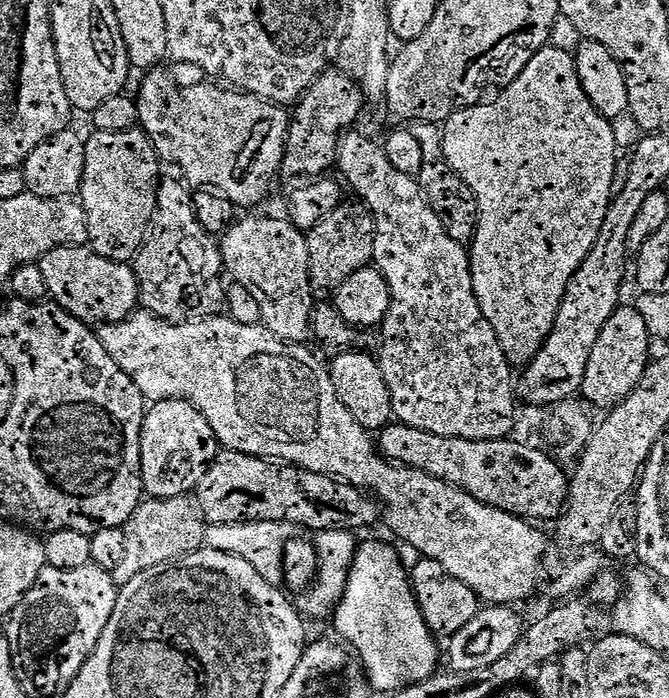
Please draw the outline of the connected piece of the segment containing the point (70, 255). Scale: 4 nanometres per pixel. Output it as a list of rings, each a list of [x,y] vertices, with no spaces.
[[[65,246],[50,250],[38,265],[46,280],[47,295],[74,318],[89,326],[127,320],[140,304],[140,279],[131,263],[102,258],[88,246]]]

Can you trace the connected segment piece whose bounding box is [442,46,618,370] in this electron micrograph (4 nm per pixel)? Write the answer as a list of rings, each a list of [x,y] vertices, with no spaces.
[[[545,46],[530,58],[526,70],[499,93],[500,96],[493,104],[481,103],[474,108],[461,108],[447,120],[442,128],[444,141],[444,160],[455,172],[462,174],[466,186],[470,186],[476,195],[480,207],[480,221],[476,227],[476,236],[470,245],[470,259],[472,262],[472,281],[474,294],[478,298],[478,306],[482,306],[482,314],[490,326],[494,326],[494,334],[498,334],[498,342],[506,354],[508,363],[513,369],[523,370],[528,363],[542,350],[554,322],[558,318],[558,310],[562,306],[562,298],[566,294],[566,286],[570,286],[570,278],[582,266],[582,262],[596,245],[598,230],[602,230],[602,222],[606,219],[606,210],[612,204],[613,194],[611,183],[614,182],[618,149],[615,146],[612,121],[605,118],[600,111],[586,98],[586,90],[582,90],[582,82],[578,78],[575,55],[566,50],[558,50]]]

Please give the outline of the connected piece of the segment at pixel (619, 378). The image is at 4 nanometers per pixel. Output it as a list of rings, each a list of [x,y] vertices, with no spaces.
[[[621,306],[614,314],[610,314],[610,322],[602,326],[602,334],[598,336],[597,345],[594,346],[590,356],[590,363],[586,368],[586,378],[583,379],[581,397],[593,408],[600,408],[602,412],[616,408],[633,393],[634,387],[642,380],[642,374],[647,370],[652,358],[650,354],[652,339],[646,330],[645,319],[638,312],[635,306]]]

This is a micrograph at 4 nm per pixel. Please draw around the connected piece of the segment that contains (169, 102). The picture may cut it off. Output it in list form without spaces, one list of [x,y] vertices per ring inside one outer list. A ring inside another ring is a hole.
[[[152,70],[145,75],[148,77],[140,84],[140,96],[137,95],[135,97],[138,114],[140,115],[139,127],[148,135],[150,142],[155,146],[156,155],[160,157],[161,161],[168,163],[169,160],[172,164],[180,164],[181,174],[179,173],[179,175],[189,185],[195,186],[200,190],[218,190],[221,196],[230,198],[238,206],[244,207],[245,204],[248,208],[254,207],[267,194],[268,187],[272,184],[272,179],[275,178],[276,172],[278,176],[284,163],[284,144],[288,140],[288,125],[290,123],[289,113],[279,104],[269,104],[267,100],[259,100],[256,96],[247,95],[228,86],[215,88],[212,84],[196,84],[193,88],[179,88],[176,85],[175,78],[170,73],[160,71],[164,70]]]

